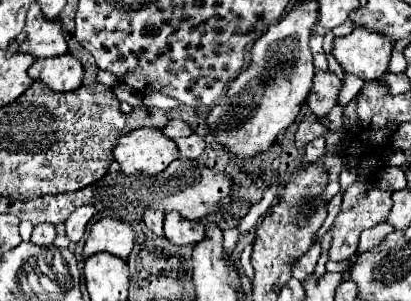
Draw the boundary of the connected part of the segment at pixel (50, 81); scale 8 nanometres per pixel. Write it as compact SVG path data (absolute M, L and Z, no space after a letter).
M69 53L53 57L53 59L35 61L27 73L31 79L45 83L49 89L57 93L75 91L83 79L81 63Z

